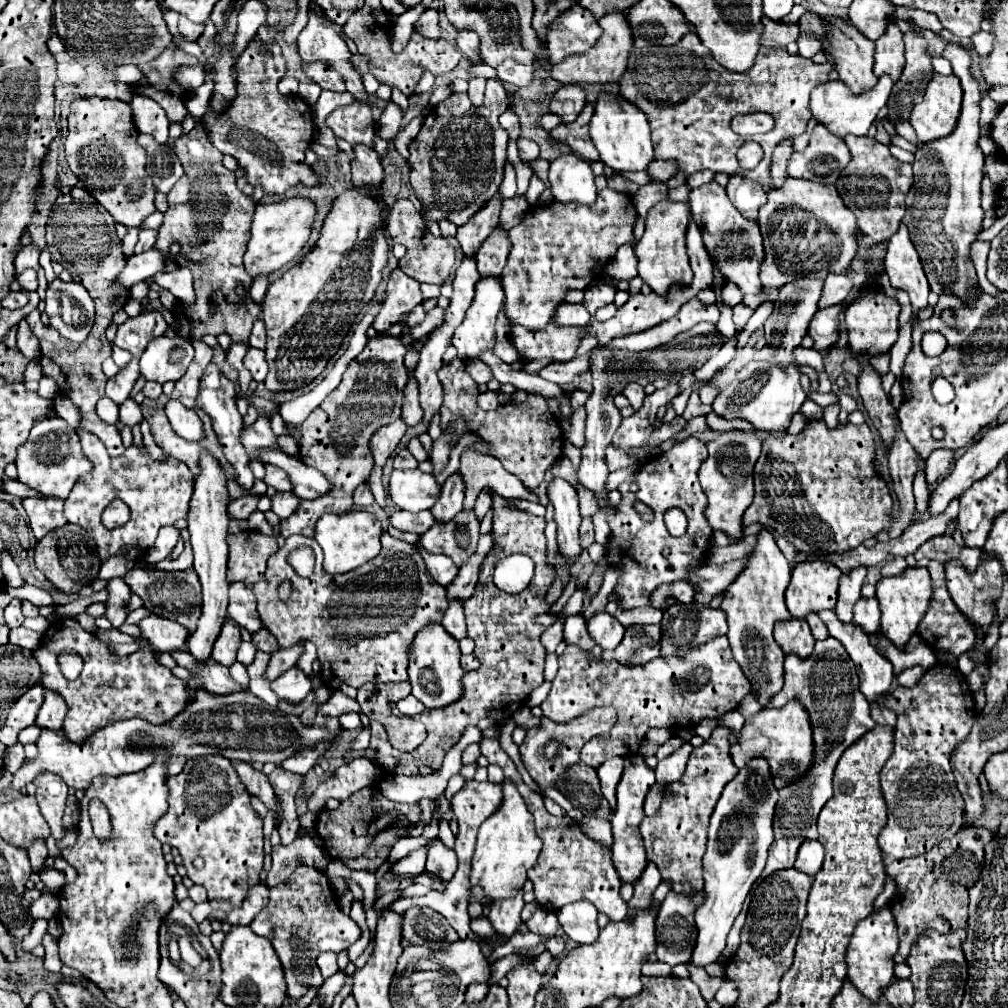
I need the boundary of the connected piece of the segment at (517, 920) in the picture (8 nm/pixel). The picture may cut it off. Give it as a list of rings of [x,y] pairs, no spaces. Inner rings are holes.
[[[523,893],[511,899],[495,901],[489,911],[489,921],[497,935],[511,937],[521,925],[521,909],[523,909]]]

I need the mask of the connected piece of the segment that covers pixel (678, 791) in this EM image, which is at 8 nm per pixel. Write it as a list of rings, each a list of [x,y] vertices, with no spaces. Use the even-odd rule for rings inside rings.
[[[717,727],[709,741],[693,749],[683,777],[663,787],[659,811],[653,817],[645,817],[641,821],[647,859],[657,865],[661,877],[671,883],[671,891],[679,895],[697,895],[703,890],[702,857],[707,843],[709,817],[723,787],[739,773],[729,755],[727,733],[729,731],[725,727]]]

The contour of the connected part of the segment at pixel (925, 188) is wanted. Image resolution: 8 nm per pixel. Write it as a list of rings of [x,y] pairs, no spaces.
[[[949,43],[945,53],[945,59],[951,61],[955,75],[961,81],[963,87],[963,107],[961,107],[961,117],[957,123],[957,129],[945,137],[943,141],[933,141],[933,145],[919,145],[917,153],[915,153],[915,163],[913,163],[913,173],[915,173],[915,181],[911,191],[907,193],[907,201],[905,201],[905,217],[903,223],[907,225],[909,233],[911,233],[911,241],[919,253],[919,259],[923,263],[925,275],[929,279],[931,291],[941,295],[943,291],[949,291],[957,297],[963,299],[963,303],[971,301],[977,293],[979,293],[979,281],[977,281],[977,273],[975,267],[969,259],[969,247],[977,241],[977,235],[983,229],[983,209],[981,209],[981,179],[983,179],[983,153],[977,145],[979,141],[979,101],[981,101],[981,93],[979,93],[979,83],[971,77],[969,67],[971,67],[971,53],[965,51],[959,45]]]

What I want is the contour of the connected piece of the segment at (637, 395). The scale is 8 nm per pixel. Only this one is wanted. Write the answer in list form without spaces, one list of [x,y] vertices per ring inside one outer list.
[[[629,383],[629,385],[625,387],[623,395],[625,395],[625,397],[631,401],[631,407],[633,407],[633,411],[637,411],[637,409],[643,405],[645,391],[643,391],[643,387],[641,387],[641,385],[637,385],[637,383]]]

